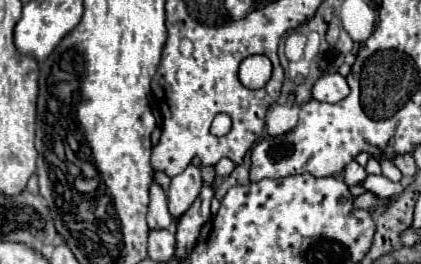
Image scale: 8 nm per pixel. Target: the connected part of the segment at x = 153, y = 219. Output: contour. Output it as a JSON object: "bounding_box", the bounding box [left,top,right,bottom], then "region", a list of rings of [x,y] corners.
{"bounding_box":[147,183,173,229],"region":[[[151,183],[149,187],[149,213],[147,223],[151,229],[169,229],[173,225],[173,219],[167,211],[167,195],[159,183]]]}

